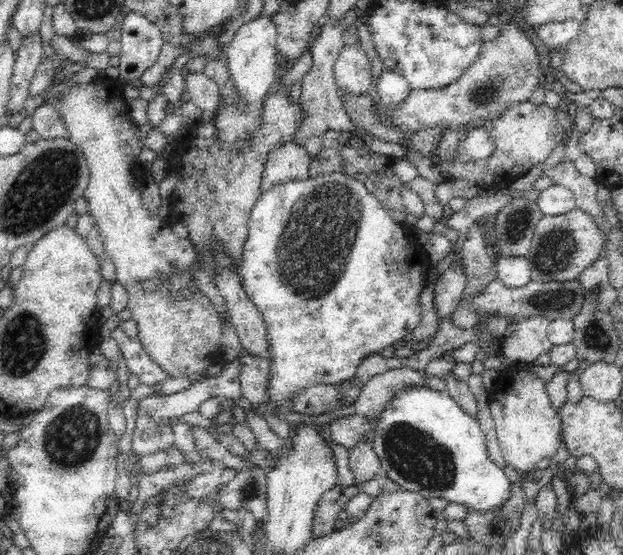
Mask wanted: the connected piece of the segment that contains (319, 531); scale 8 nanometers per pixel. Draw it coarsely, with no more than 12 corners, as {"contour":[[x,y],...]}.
{"contour":[[335,484],[313,517],[314,538],[335,532],[339,511],[358,493]]}

